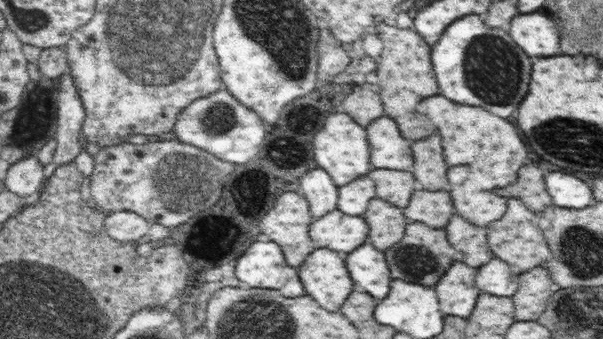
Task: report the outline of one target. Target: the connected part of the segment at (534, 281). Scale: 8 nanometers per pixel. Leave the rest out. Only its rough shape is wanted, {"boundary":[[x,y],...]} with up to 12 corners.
{"boundary":[[545,266],[517,277],[515,320],[535,322],[559,289]]}

